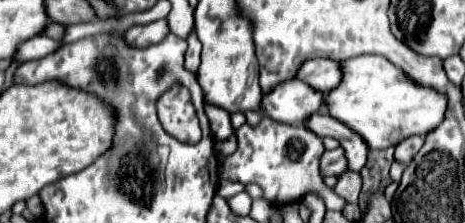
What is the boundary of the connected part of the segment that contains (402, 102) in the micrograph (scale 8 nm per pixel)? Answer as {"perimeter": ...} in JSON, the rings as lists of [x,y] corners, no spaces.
{"perimeter":[[[354,56],[352,60],[340,62],[340,72],[342,80],[324,94],[324,106],[332,118],[362,136],[368,148],[384,150],[400,144],[406,136],[424,136],[444,120],[446,98],[432,88],[416,84],[408,76],[404,78],[404,72],[384,56]]]}

